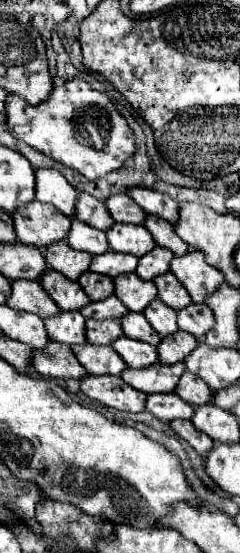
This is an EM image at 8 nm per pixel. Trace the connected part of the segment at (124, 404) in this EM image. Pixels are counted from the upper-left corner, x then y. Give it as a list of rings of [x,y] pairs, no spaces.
[[[87,375],[85,379],[81,379],[81,391],[89,399],[99,401],[99,403],[113,407],[113,409],[119,409],[119,411],[129,411],[129,413],[145,411],[147,393],[133,389],[121,377]]]

